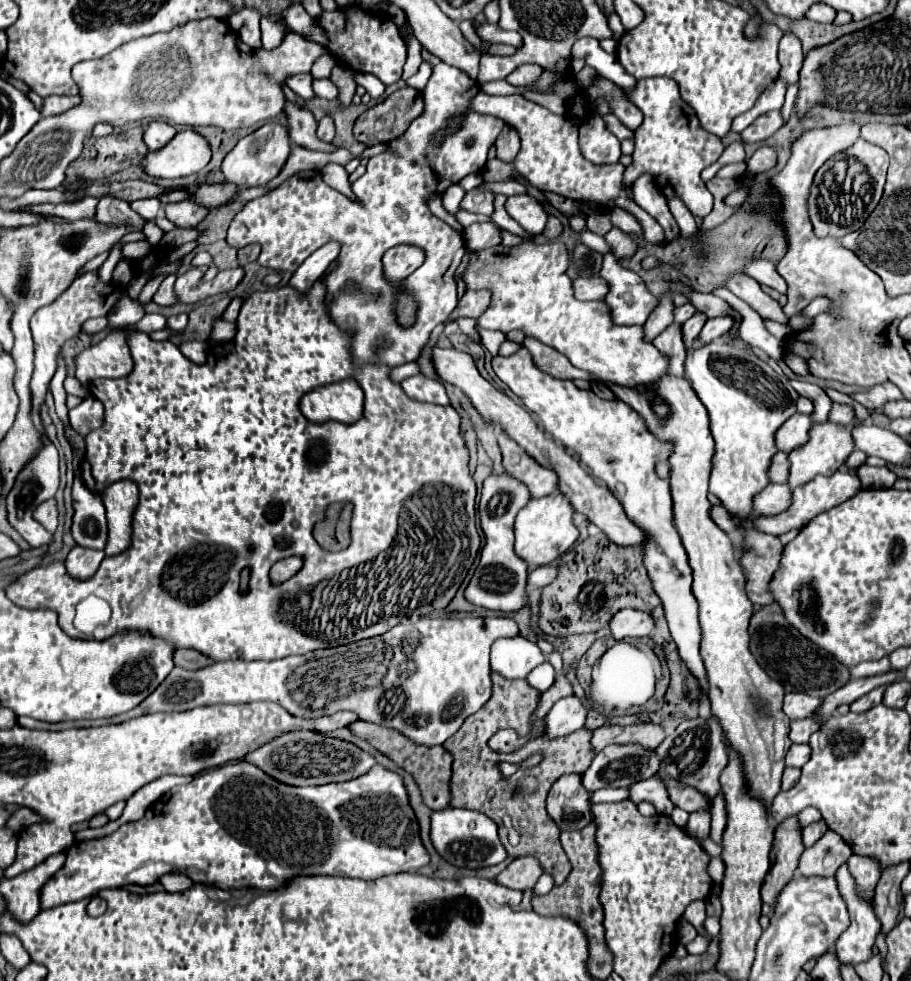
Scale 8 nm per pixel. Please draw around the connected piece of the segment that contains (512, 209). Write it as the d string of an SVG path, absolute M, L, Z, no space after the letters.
M530 194L510 196L504 206L506 206L506 212L510 214L510 218L514 218L528 234L536 236L544 230L548 214L534 196L530 196Z

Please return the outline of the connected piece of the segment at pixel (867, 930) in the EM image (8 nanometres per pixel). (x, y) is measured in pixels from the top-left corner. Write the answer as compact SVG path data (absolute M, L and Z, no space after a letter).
M842 864L842 868L838 868L836 880L842 898L846 900L852 922L850 928L838 938L836 954L844 964L858 964L870 958L874 938L880 930L878 916L874 916L872 900L862 900L862 896L858 896L858 886L854 884L854 876L850 876L848 864Z

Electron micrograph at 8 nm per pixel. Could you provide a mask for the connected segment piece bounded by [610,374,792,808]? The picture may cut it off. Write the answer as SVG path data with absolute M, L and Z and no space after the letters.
M668 374L654 386L610 386L610 390L618 400L630 404L630 408L642 416L646 428L658 436L658 440L668 442L674 448L668 458L674 526L682 538L690 568L694 570L692 592L698 602L698 622L702 628L700 652L706 668L712 714L720 720L724 736L744 760L744 774L750 792L766 800L766 806L770 808L774 796L780 792L784 756L792 744L788 738L790 720L782 712L782 684L772 680L748 650L752 602L744 592L746 578L738 558L734 556L734 546L728 534L718 528L710 516L712 504L708 500L708 476L714 440L710 436L706 408L702 408L702 402L686 378L674 378Z

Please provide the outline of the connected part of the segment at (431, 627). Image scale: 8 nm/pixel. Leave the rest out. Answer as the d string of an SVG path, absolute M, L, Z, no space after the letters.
M420 618L416 624L404 620L382 634L382 640L390 644L390 652L394 652L394 672L398 672L398 676L394 676L394 684L398 684L402 692L406 692L406 704L402 704L402 712L398 712L398 716L390 716L390 720L386 720L386 726L404 732L406 738L422 746L438 746L448 740L452 734L456 734L462 722L470 714L480 710L490 698L488 654L492 642L516 634L518 626L512 618Z

